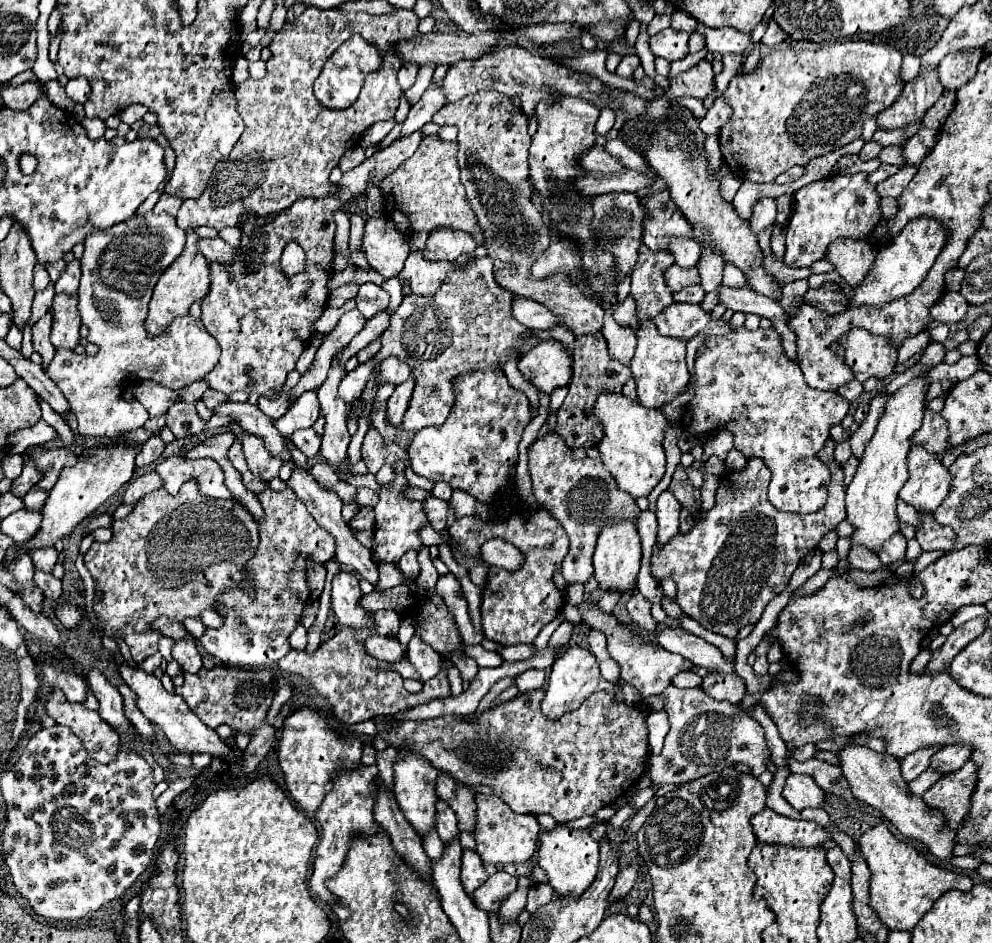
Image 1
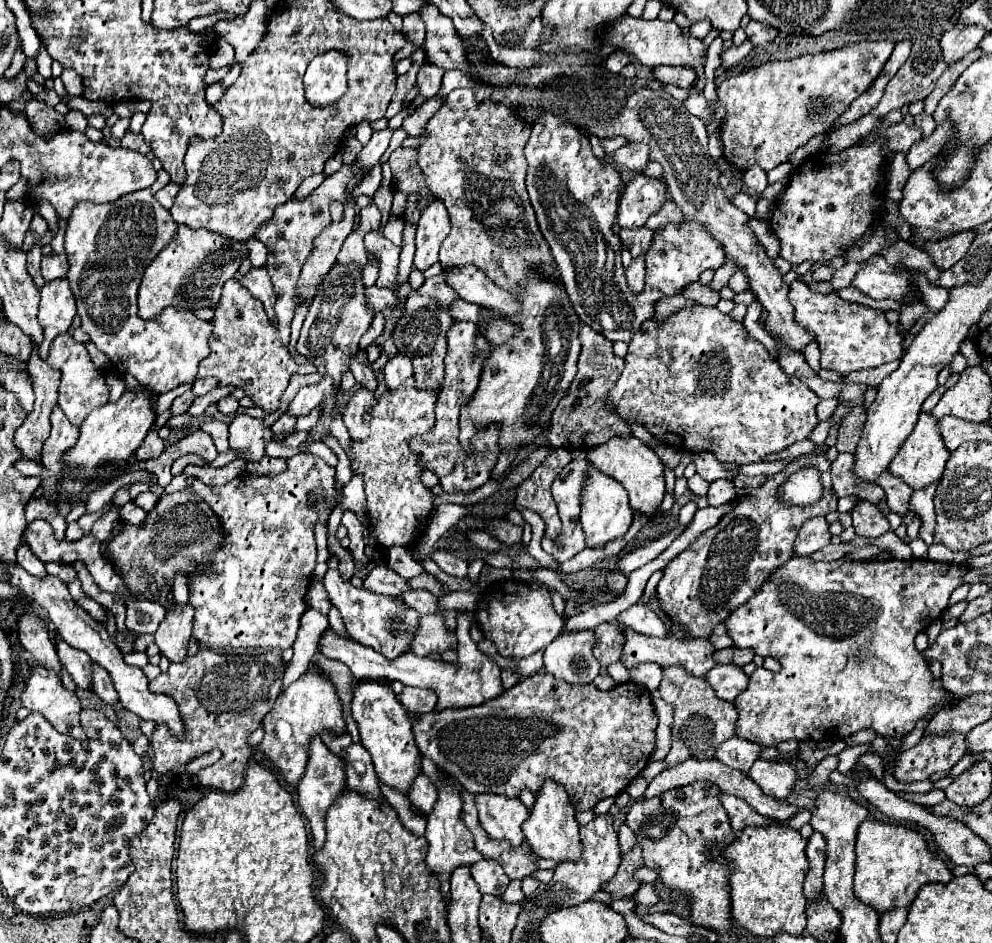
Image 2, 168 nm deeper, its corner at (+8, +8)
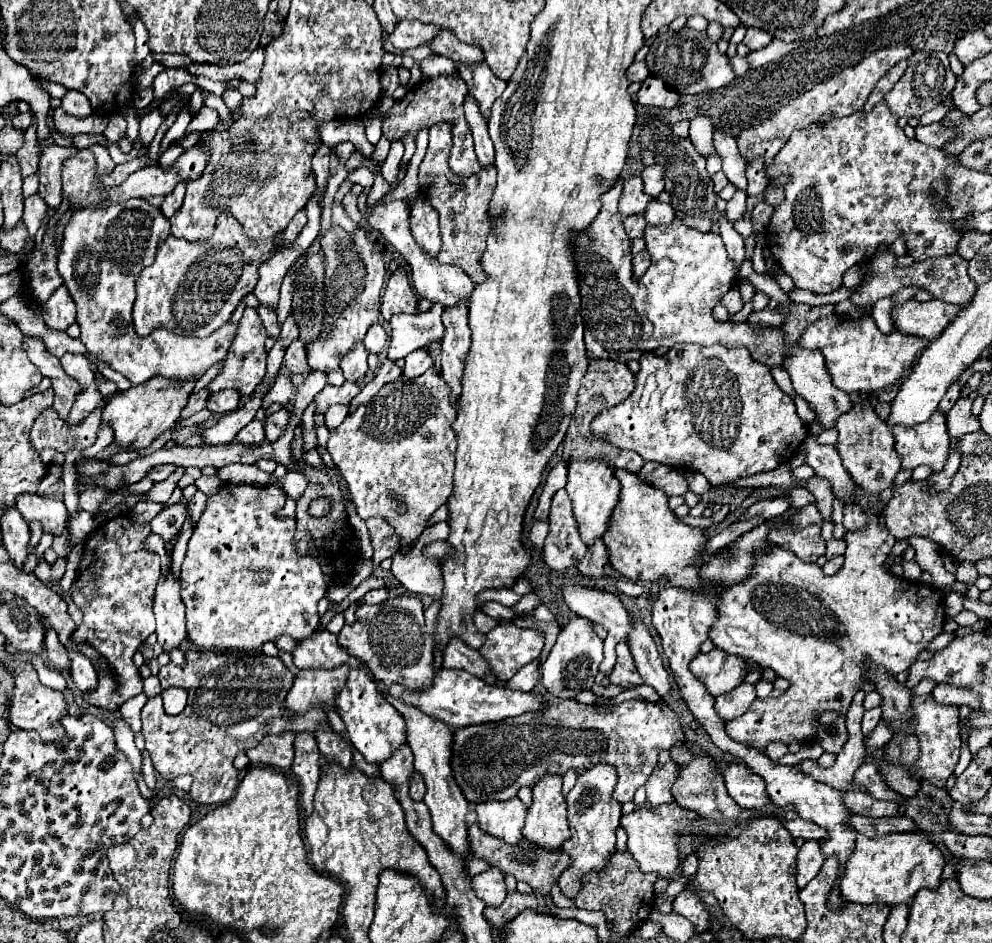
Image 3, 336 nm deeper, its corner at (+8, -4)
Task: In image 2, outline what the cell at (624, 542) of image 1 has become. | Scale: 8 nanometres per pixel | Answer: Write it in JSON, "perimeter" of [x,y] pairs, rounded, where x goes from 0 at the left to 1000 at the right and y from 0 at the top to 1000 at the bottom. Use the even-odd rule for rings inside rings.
{"perimeter":[[[594,491],[592,495],[592,510],[586,521],[586,548],[584,550],[590,563],[592,580],[606,580],[622,569],[628,569],[634,557],[638,555],[638,542],[634,536],[632,521],[626,516],[624,510],[600,497],[598,491]]]}

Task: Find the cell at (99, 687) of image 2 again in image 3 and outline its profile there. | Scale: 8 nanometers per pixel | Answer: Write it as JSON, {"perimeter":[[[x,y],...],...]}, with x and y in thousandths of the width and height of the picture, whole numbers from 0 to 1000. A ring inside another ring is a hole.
{"perimeter":[[[70,690],[70,695],[72,695],[72,720],[76,722],[76,726],[84,735],[96,733],[96,724],[100,720],[98,720],[98,712],[96,712],[92,699],[78,690]]]}

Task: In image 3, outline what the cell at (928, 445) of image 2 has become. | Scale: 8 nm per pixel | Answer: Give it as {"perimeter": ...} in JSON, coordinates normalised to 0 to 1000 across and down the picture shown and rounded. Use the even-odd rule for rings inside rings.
{"perimeter":[[[943,436],[939,444],[920,453],[900,453],[902,480],[906,480],[908,497],[934,493],[941,502],[949,502],[957,485],[957,461],[953,440]]]}

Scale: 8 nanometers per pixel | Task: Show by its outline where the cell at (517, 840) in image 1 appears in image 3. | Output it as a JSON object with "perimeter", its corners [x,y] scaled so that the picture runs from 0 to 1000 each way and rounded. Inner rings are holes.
{"perimeter":[[[521,845],[513,849],[491,849],[481,854],[483,877],[489,883],[513,896],[519,896],[525,892],[529,864],[531,864],[531,856]]]}

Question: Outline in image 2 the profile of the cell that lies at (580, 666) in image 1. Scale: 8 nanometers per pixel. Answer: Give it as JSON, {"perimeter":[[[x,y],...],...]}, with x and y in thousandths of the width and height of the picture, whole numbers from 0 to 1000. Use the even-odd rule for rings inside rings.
{"perimeter":[[[582,669],[566,671],[547,695],[549,712],[559,720],[588,726],[596,724],[604,716],[604,701],[598,697],[598,684],[602,676],[600,669]]]}

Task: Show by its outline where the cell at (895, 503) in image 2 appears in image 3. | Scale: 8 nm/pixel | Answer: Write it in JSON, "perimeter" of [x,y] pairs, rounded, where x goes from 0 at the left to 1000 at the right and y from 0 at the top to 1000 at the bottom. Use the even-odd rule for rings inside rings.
{"perimeter":[[[870,425],[858,429],[858,436],[854,436],[854,440],[848,440],[844,444],[844,457],[846,466],[842,474],[848,483],[850,495],[858,499],[858,506],[864,510],[864,514],[878,525],[886,525],[894,516],[898,516],[902,504],[906,502],[906,485],[900,478],[898,455],[892,451],[890,444],[884,442],[878,427]]]}

